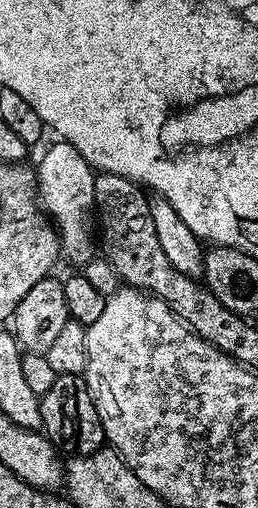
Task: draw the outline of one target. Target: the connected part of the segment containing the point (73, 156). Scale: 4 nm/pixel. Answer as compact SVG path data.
M59 138L54 141L43 152L43 157L37 163L37 192L41 197L41 208L48 217L53 218L53 223L61 237L64 245L71 244L75 240L75 236L83 236L87 232L87 228L83 223L87 220L87 212L95 207L95 195L93 194L93 186L95 185L96 173L93 171L87 159L76 150L72 144L66 140Z

